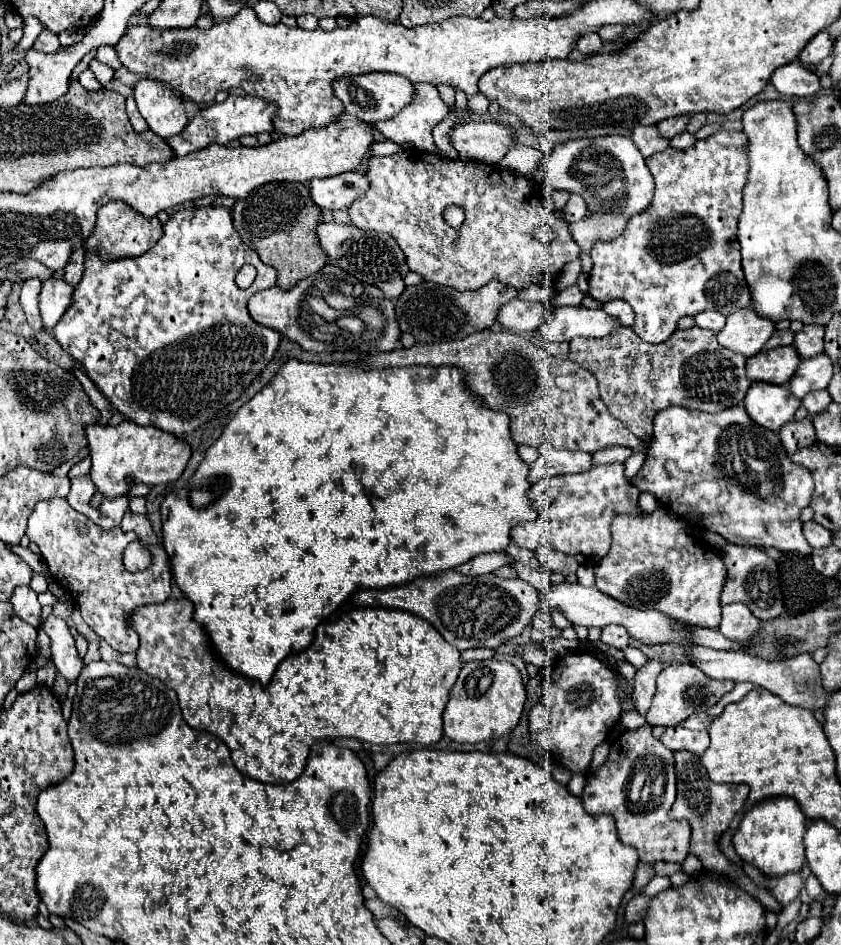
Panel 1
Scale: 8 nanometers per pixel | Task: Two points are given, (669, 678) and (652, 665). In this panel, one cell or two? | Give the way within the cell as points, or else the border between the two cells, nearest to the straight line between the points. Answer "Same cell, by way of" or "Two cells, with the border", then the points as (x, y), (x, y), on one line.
Two cells, with the border (645, 717), (651, 707), (653, 696), (656, 694), (656, 679), (659, 677), (664, 665)

